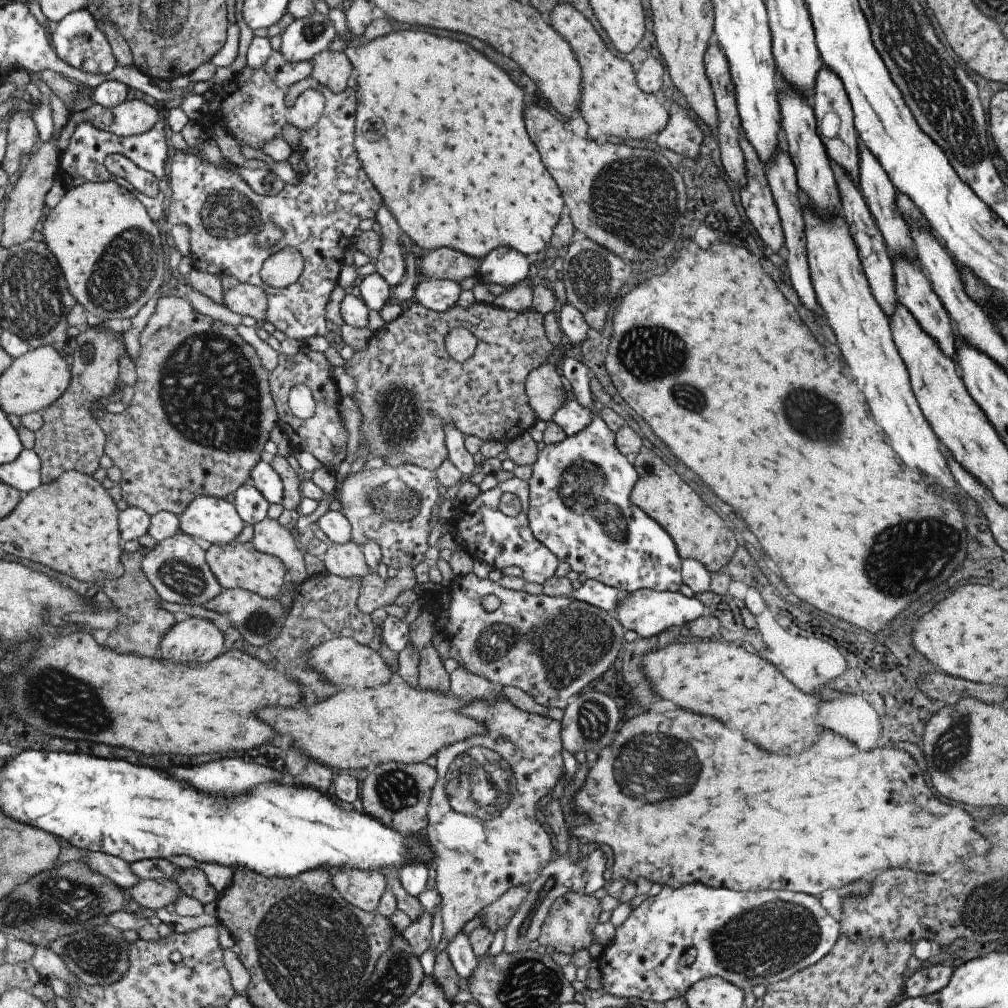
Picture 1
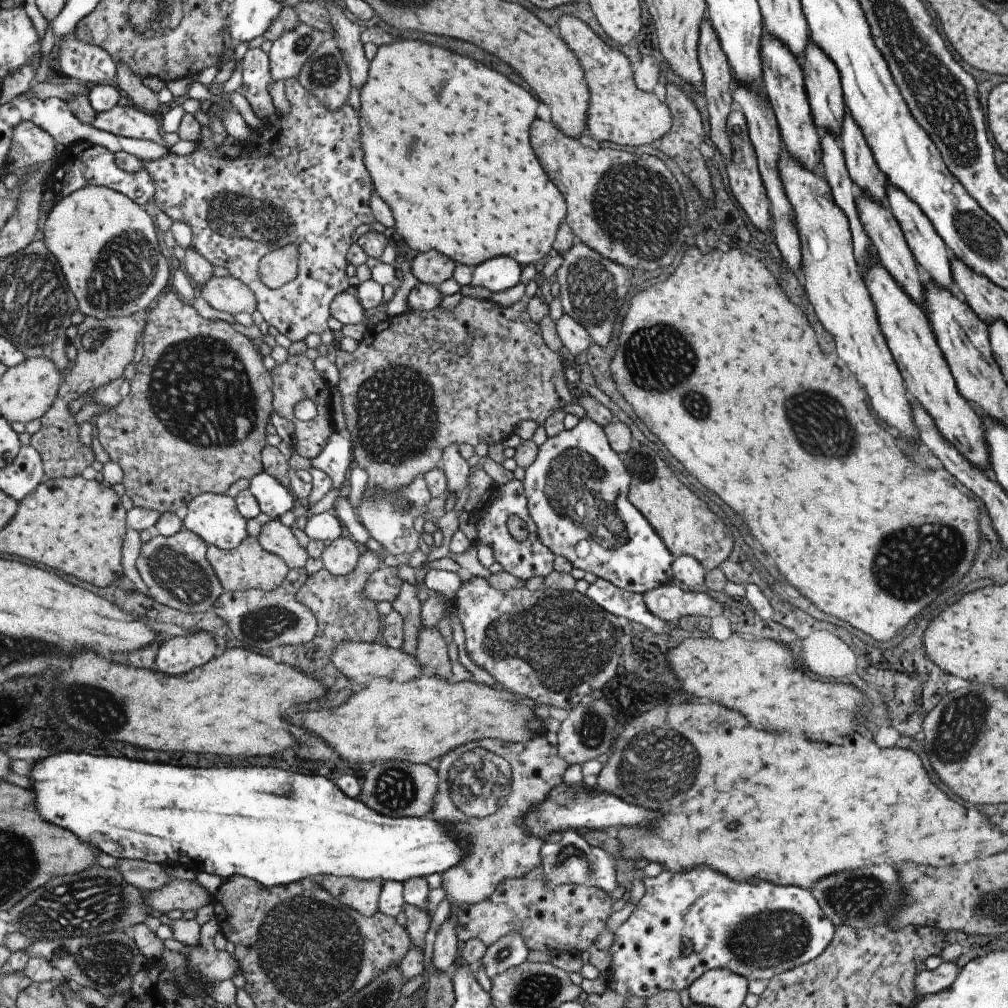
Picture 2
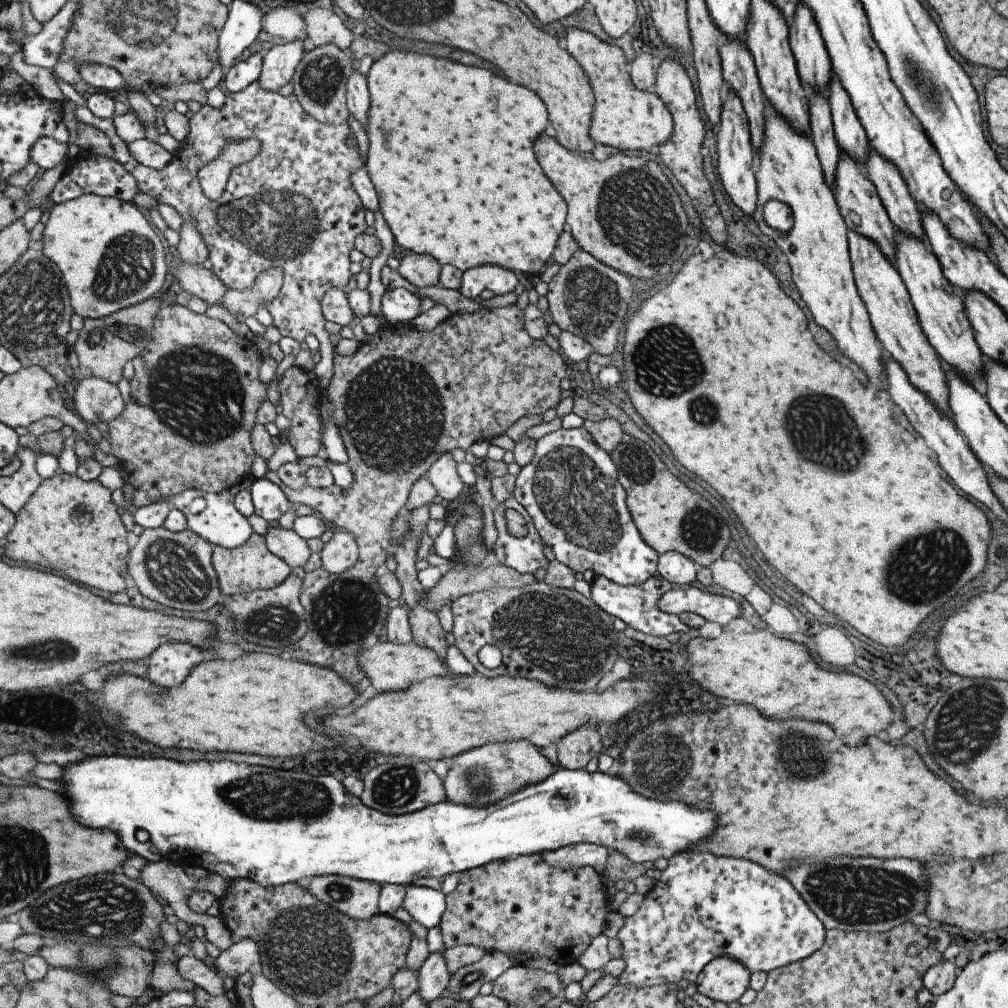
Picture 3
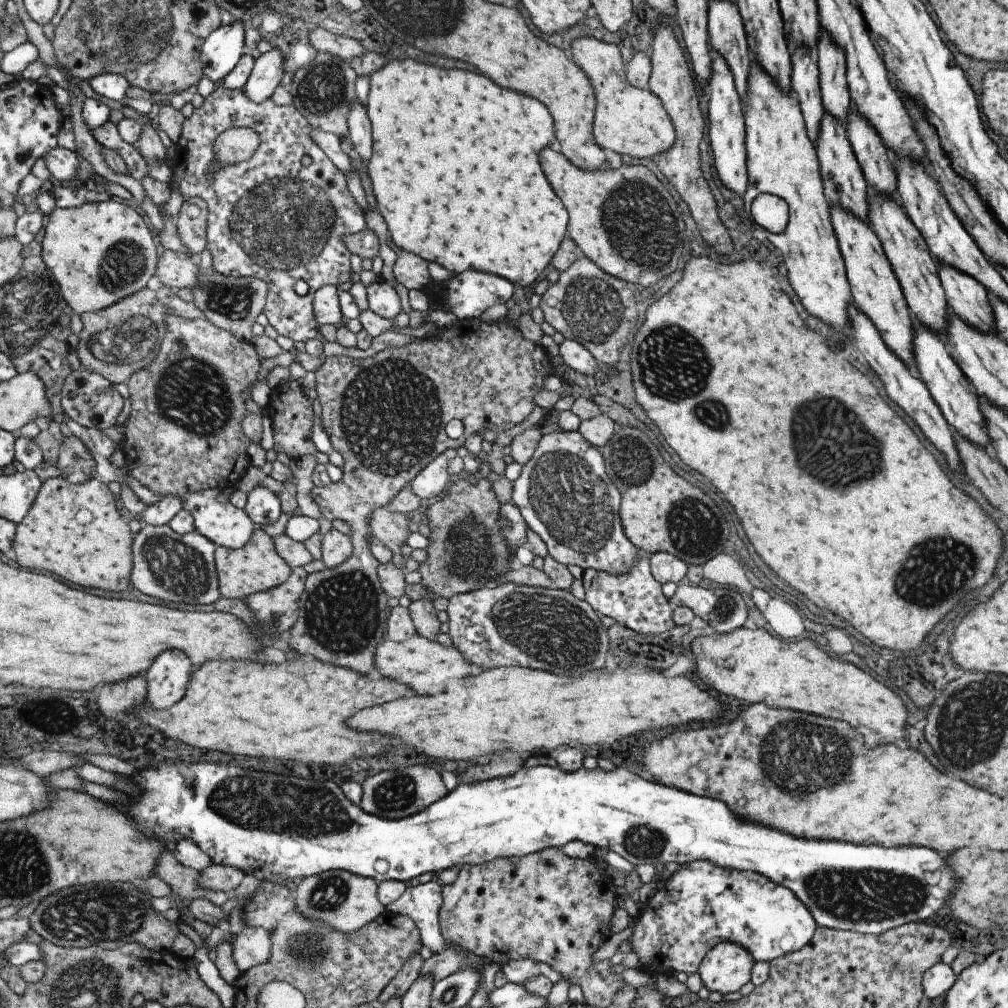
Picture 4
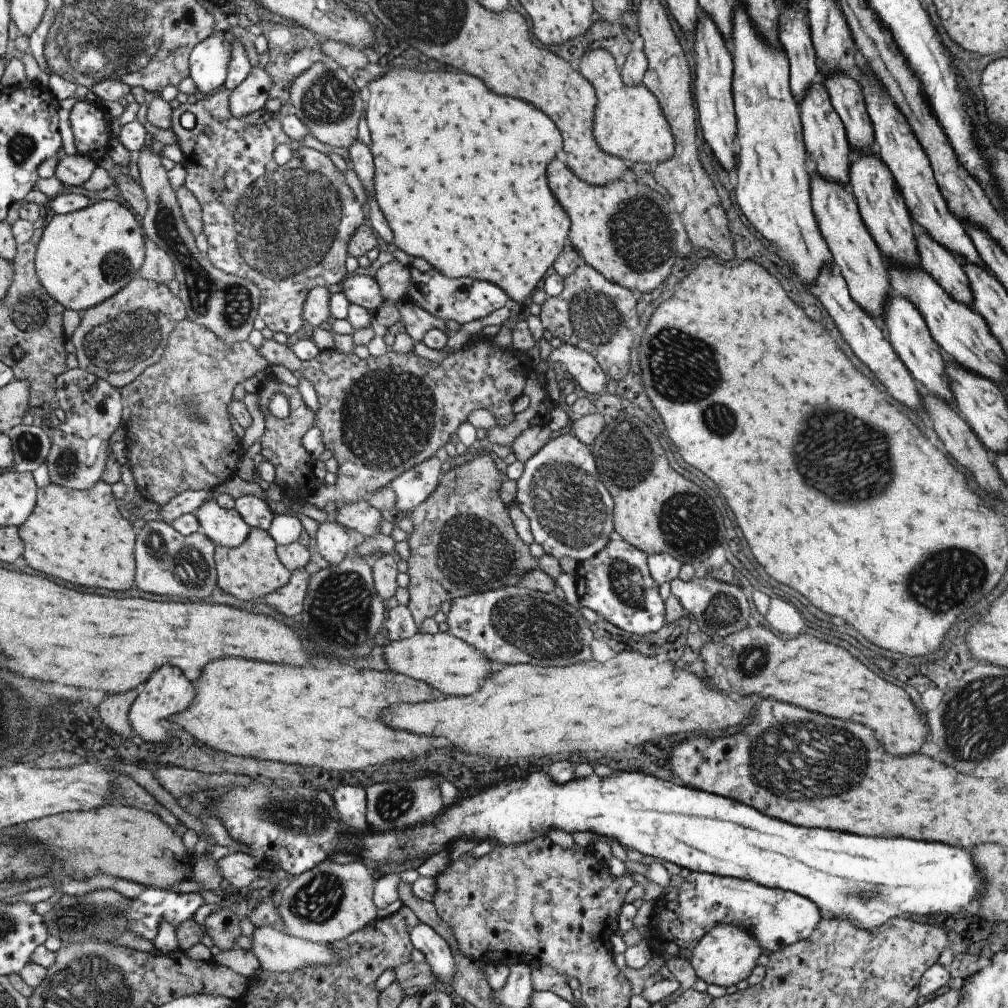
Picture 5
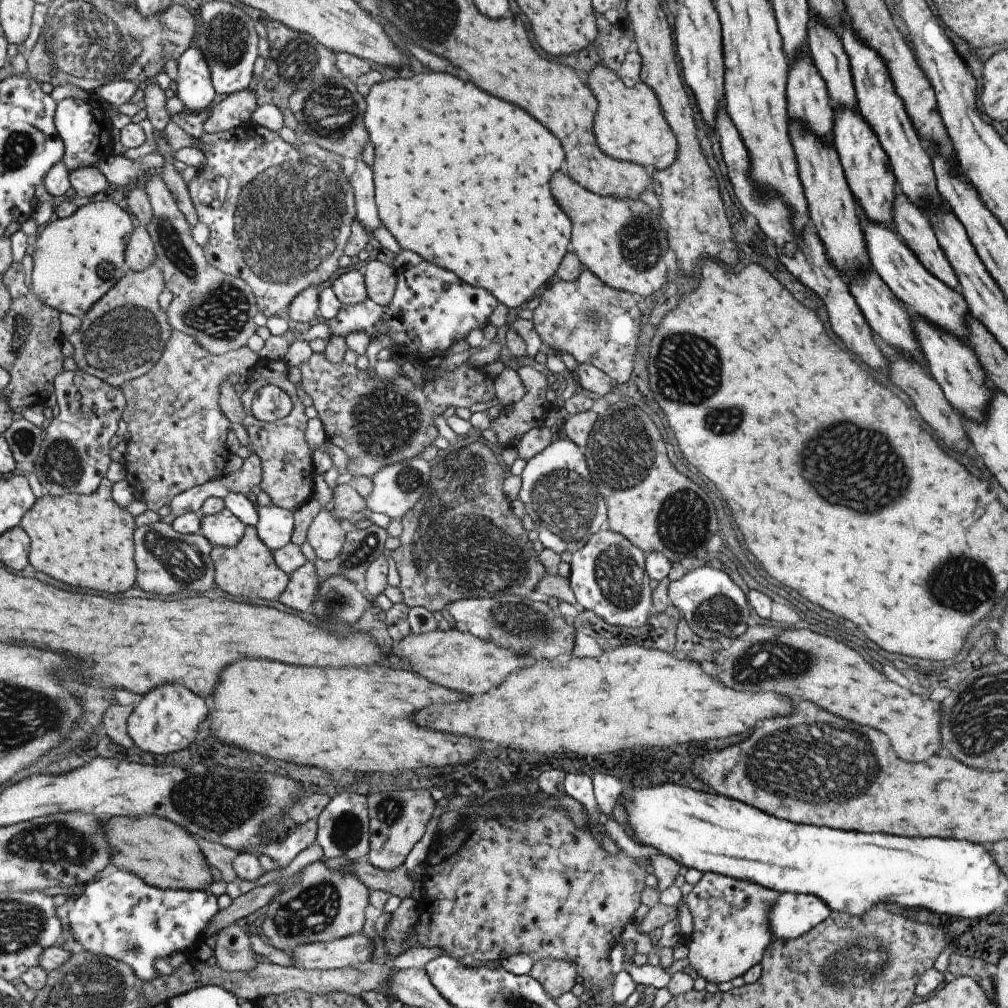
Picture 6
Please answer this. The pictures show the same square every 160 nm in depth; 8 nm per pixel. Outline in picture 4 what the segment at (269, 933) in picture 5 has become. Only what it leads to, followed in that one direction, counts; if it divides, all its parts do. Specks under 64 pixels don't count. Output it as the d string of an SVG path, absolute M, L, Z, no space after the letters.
M245 927L232 940L231 959L238 973L265 964L269 960L269 954L271 940L263 928Z

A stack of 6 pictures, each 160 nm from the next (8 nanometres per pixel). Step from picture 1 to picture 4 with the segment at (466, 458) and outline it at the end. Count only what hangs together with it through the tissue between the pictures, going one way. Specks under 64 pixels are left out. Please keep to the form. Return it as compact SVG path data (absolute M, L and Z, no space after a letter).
M443 454L435 456L425 468L421 468L407 486L420 501L430 502L450 486L446 472L446 458Z

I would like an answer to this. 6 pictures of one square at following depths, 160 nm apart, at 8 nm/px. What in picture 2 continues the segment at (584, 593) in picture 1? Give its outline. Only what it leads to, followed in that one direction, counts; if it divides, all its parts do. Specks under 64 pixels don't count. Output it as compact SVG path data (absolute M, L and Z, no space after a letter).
M596 579L588 584L585 596L613 616L623 616L629 621L638 622L655 634L669 632L670 623L653 616L645 608L642 594L622 591L606 580Z

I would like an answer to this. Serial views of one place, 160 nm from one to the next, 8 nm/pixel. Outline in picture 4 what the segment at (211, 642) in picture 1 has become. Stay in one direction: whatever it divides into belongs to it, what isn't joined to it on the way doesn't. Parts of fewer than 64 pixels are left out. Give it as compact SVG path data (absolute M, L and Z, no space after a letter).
M181 650L161 652L153 668L145 672L147 694L144 702L153 710L165 710L183 698L191 672L191 662Z

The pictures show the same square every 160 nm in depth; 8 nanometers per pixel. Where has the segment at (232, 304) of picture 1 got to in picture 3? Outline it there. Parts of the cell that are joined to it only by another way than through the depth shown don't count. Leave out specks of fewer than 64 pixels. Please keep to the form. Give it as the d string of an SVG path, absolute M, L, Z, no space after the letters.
M181 262L179 265L171 264L173 267L173 278L185 292L203 300L208 306L219 305L226 286L211 270L205 270L197 264Z

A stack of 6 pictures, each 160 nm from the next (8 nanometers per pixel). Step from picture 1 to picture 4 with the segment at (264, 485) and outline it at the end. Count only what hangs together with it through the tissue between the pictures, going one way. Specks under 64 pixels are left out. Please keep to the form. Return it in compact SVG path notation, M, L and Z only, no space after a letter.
M257 486L246 494L243 512L255 527L271 525L282 513L277 496L263 486Z

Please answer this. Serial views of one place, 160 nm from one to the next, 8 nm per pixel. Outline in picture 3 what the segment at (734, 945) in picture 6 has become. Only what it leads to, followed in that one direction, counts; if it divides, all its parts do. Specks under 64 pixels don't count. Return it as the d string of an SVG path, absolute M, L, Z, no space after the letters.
M729 956L713 958L697 975L695 984L697 993L712 1001L723 1004L737 1001L747 990L749 970Z

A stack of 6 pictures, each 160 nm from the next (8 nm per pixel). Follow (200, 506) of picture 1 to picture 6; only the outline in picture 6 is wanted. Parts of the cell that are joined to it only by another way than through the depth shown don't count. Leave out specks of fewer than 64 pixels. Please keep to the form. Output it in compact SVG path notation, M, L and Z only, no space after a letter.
M224 507L213 515L201 518L200 535L212 547L233 547L243 537L245 526Z

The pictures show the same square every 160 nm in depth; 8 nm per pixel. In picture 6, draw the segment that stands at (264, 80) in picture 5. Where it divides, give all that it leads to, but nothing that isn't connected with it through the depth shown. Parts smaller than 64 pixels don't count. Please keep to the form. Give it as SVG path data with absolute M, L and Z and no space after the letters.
M239 90L235 94L229 94L211 109L203 122L202 132L215 134L242 126L249 121L249 116L256 107L255 94L251 90Z

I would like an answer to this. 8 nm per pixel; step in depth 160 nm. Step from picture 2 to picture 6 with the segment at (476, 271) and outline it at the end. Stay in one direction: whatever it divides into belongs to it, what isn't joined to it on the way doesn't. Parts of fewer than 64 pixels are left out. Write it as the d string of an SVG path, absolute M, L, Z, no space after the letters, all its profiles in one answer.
M422 260L417 266L397 271L389 305L378 306L369 298L358 304L341 304L335 316L324 323L331 330L331 337L345 338L357 330L363 330L369 340L387 335L393 342L390 349L392 357L398 358L399 362L421 364L423 354L431 352L433 356L443 357L454 341L465 340L471 330L482 330L497 304L487 290L469 286L453 272Z

